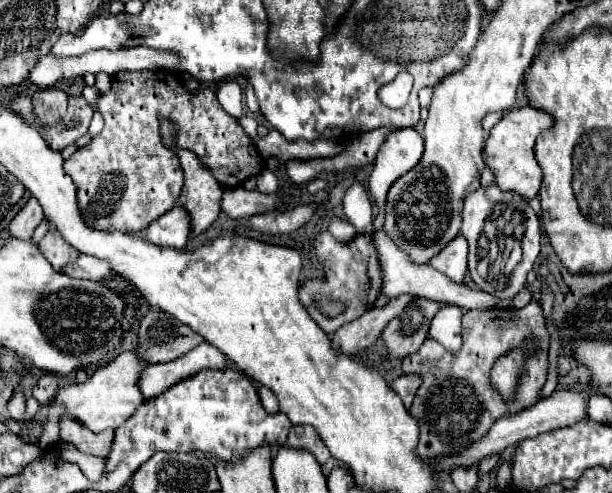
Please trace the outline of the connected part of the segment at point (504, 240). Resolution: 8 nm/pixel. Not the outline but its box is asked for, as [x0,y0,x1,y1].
[461,184,541,300]

